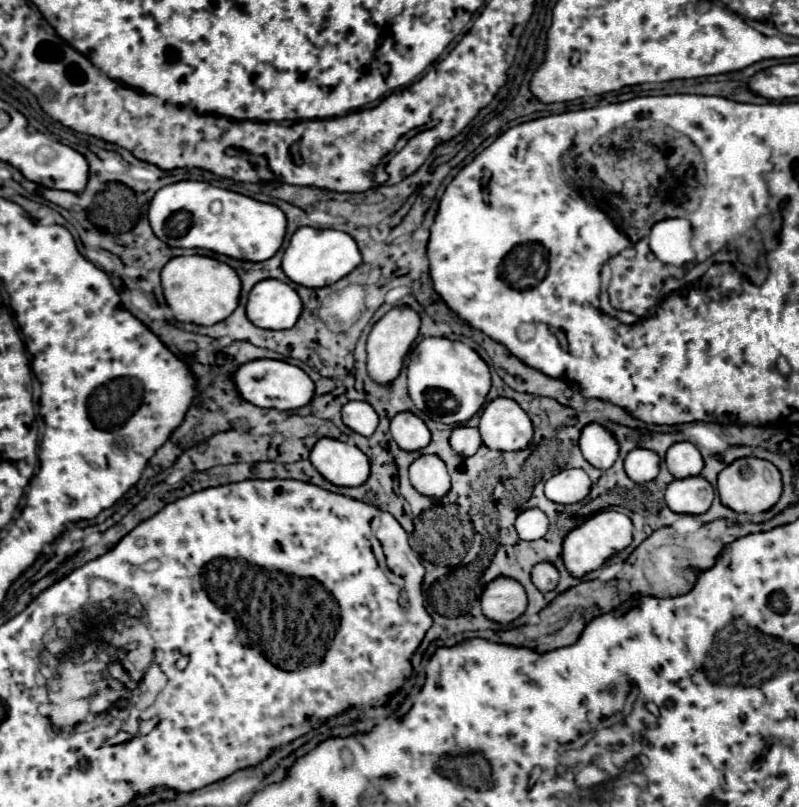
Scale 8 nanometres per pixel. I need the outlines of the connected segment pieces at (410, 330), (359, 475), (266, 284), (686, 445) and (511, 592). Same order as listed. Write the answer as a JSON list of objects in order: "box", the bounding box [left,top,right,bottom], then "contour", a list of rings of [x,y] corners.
[{"box":[367,305,421,385],"contour":[[[407,305],[393,307],[389,313],[385,313],[375,323],[375,327],[367,339],[367,371],[373,381],[385,385],[385,383],[391,383],[399,375],[399,371],[403,367],[403,357],[409,353],[413,341],[419,335],[419,325],[421,325],[419,313]]]},{"box":[311,439,369,487],"contour":[[[319,439],[311,451],[313,467],[333,485],[357,487],[369,477],[367,455],[351,445],[337,439]]]},{"box":[247,279,303,329],"contour":[[[263,279],[249,293],[247,317],[263,329],[291,329],[303,311],[297,291],[283,281]]]},{"box":[667,441,703,479],"contour":[[[679,441],[673,443],[667,451],[667,467],[673,473],[673,477],[683,479],[683,477],[691,477],[691,475],[699,475],[703,469],[703,457],[699,453],[699,449],[689,443],[689,441]]]},{"box":[481,577,527,623],"contour":[[[497,577],[485,585],[481,595],[481,607],[485,617],[497,623],[511,623],[527,607],[527,595],[521,583],[509,577]]]}]

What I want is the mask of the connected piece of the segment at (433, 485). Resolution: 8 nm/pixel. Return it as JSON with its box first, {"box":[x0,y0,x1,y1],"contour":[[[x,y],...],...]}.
{"box":[409,455,451,499],"contour":[[[437,455],[417,457],[409,467],[409,479],[419,493],[435,499],[441,499],[451,487],[447,467],[441,459],[437,459]]]}

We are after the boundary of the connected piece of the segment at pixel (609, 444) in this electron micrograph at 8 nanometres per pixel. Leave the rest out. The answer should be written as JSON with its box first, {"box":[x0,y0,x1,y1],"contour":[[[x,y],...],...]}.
{"box":[579,423,619,469],"contour":[[[589,423],[581,429],[579,447],[583,457],[599,469],[609,469],[619,455],[617,439],[601,423]]]}

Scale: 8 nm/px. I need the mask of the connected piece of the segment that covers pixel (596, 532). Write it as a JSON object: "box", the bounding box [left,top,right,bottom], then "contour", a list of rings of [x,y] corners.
{"box":[563,511,633,577],"contour":[[[599,511],[585,519],[581,525],[573,527],[569,535],[565,535],[563,543],[563,561],[567,571],[573,577],[583,577],[589,571],[599,569],[611,555],[625,549],[633,539],[633,523],[625,513],[619,511]]]}

